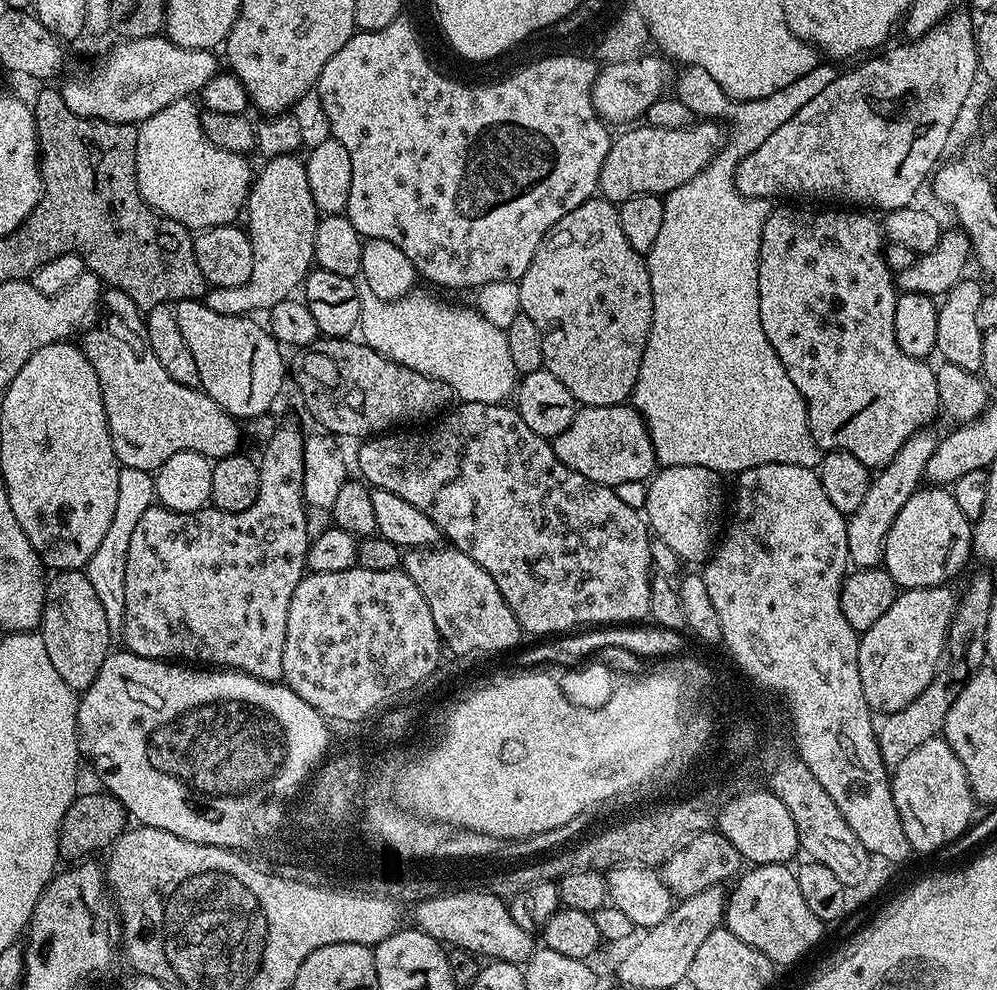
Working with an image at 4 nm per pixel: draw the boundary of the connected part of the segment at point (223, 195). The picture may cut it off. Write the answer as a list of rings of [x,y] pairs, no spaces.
[[[191,99],[174,101],[158,110],[142,124],[142,191],[144,201],[151,208],[169,216],[189,230],[217,228],[223,224],[236,224],[248,203],[248,189],[254,179],[254,168],[248,165],[247,155],[239,156],[222,150],[206,138],[200,125],[200,112]]]

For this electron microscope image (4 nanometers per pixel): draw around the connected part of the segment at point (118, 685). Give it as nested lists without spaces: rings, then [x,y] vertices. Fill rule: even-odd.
[[[127,650],[113,651],[102,662],[102,666],[98,670],[98,674],[94,678],[94,682],[90,682],[90,686],[79,697],[76,706],[76,733],[80,736],[80,750],[85,761],[92,763],[94,771],[100,775],[100,780],[108,795],[118,798],[118,802],[122,802],[124,811],[137,825],[146,827],[157,827],[158,830],[169,831],[170,834],[177,835],[178,838],[186,838],[186,842],[198,842],[199,844],[209,844],[210,846],[218,846],[219,848],[229,848],[232,842],[244,840],[244,823],[246,817],[252,816],[252,808],[257,808],[260,805],[260,799],[266,798],[269,794],[282,794],[283,792],[292,792],[292,788],[296,785],[304,784],[305,781],[313,775],[314,769],[325,759],[328,748],[328,728],[329,721],[321,716],[318,710],[314,710],[314,706],[310,706],[310,702],[302,702],[302,698],[298,698],[298,694],[294,694],[294,690],[290,690],[288,685],[283,682],[273,682],[270,680],[259,680],[253,676],[247,676],[245,672],[233,672],[231,670],[201,670],[196,666],[185,666],[180,662],[169,662],[167,660],[147,660],[141,656],[136,656],[134,653]]]

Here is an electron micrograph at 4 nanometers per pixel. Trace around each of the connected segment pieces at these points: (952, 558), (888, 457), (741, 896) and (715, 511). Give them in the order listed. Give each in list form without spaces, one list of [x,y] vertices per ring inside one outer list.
[[[921,486],[916,493],[898,510],[898,518],[894,518],[894,526],[890,526],[890,534],[884,547],[883,569],[890,574],[897,589],[938,588],[947,585],[964,568],[964,563],[972,556],[972,530],[974,524],[958,510],[958,502],[954,502],[951,491],[944,486]]]
[[[773,207],[766,218],[766,226],[762,226],[762,242],[760,243],[760,265],[758,266],[758,310],[762,318],[762,330],[766,330],[766,338],[770,346],[778,354],[782,366],[786,366],[786,374],[790,374],[790,382],[798,386],[802,398],[808,407],[808,425],[814,442],[822,450],[849,452],[858,458],[870,470],[885,468],[902,450],[902,442],[910,438],[910,434],[927,429],[941,411],[938,398],[938,382],[935,367],[928,360],[910,358],[902,350],[898,350],[898,338],[894,338],[894,306],[898,295],[894,287],[894,273],[884,260],[886,237],[881,225],[876,224],[860,210],[840,210],[844,212],[811,212],[808,208],[776,208]]]
[[[758,864],[747,870],[731,885],[732,892],[730,888],[727,893],[724,924],[742,942],[762,950],[766,958],[789,960],[795,965],[821,943],[825,925],[806,906],[795,871],[788,864]]]
[[[670,466],[661,467],[647,481],[648,493],[642,512],[651,535],[666,542],[666,546],[670,546],[681,561],[703,565],[718,543],[722,532],[720,511],[726,508],[726,496],[724,500],[720,480],[721,473],[706,466]]]

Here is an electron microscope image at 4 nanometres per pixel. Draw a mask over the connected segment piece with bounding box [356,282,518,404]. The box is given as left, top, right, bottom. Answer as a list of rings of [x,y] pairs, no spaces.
[[[362,282],[357,283],[356,289],[360,299],[359,335],[363,343],[368,344],[378,354],[418,374],[428,376],[431,380],[441,380],[452,388],[453,397],[465,404],[502,404],[515,393],[518,373],[514,361],[510,358],[510,345],[506,343],[504,329],[494,326],[494,322],[486,319],[475,307],[463,308],[460,304],[447,304],[444,300],[427,296],[420,292],[421,290],[413,291],[400,300],[383,300],[378,298],[378,294],[374,294],[374,290],[370,290],[370,286]]]

